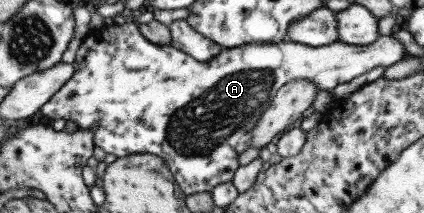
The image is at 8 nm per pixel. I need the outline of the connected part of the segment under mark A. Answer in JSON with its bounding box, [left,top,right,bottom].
[39,22,408,195]

